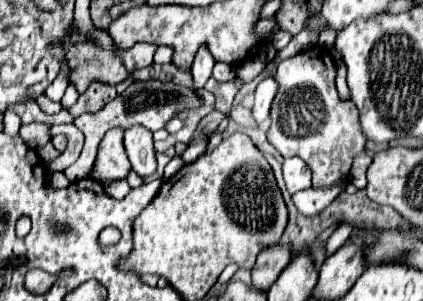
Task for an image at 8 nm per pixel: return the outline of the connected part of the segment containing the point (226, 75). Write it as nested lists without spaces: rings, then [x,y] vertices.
[[[216,62],[212,71],[212,77],[218,82],[228,82],[235,77],[235,70],[223,62]]]

